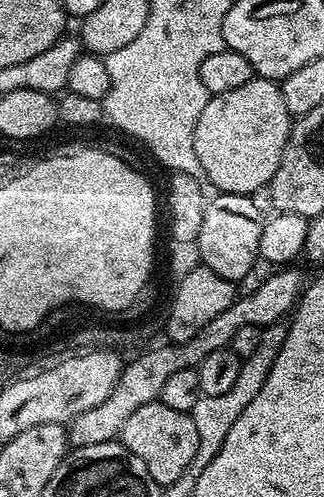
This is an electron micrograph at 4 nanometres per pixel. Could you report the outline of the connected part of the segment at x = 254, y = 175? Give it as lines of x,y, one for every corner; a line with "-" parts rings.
254,78
247,85
239,85
239,89
231,89
231,93
219,93
207,101
203,113
199,113
199,121
193,127
193,144
195,157
199,157
202,176
208,186
227,195
252,195
257,191
264,192
275,177
275,169
279,169
283,149
289,140
291,116
287,105
283,105
283,93
280,86
271,79

